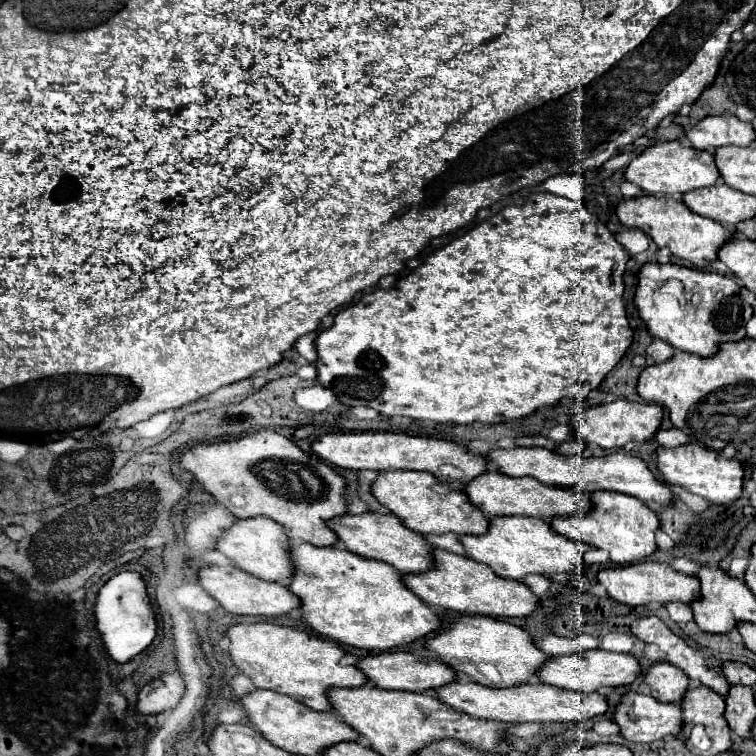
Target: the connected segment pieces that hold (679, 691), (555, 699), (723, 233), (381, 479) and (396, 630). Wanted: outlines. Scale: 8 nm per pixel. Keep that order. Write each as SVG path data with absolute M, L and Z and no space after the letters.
M653 663L645 675L651 695L663 703L681 703L689 689L689 677L669 663Z
M453 681L445 687L435 689L437 697L451 705L457 711L463 711L467 715L479 717L479 719L493 719L503 723L525 723L525 721L539 721L539 723L553 723L553 721L589 721L593 717L601 717L609 709L607 697L599 693L581 695L575 691L565 691L547 683L523 683L517 687L507 689L493 689L483 687L481 683L461 683Z
M643 195L637 199L621 201L621 205L617 207L617 217L621 219L625 227L635 227L635 229L645 231L657 243L659 249L663 247L671 249L671 255L689 261L697 269L709 267L717 259L719 249L735 235L721 223L693 213L683 201L677 201L673 197Z
M385 471L373 483L373 495L379 503L391 509L409 529L429 533L455 533L455 535L481 535L489 529L489 519L475 507L463 491L441 483L431 473L421 471Z
M309 543L295 545L291 549L291 559L295 561L297 573L291 579L289 589L303 601L301 609L305 613L305 623L313 629L315 635L359 649L387 651L393 647L405 647L421 637L427 637L429 633L439 631L441 627L443 619L403 583L403 573L383 561L367 559L347 549L313 547Z

